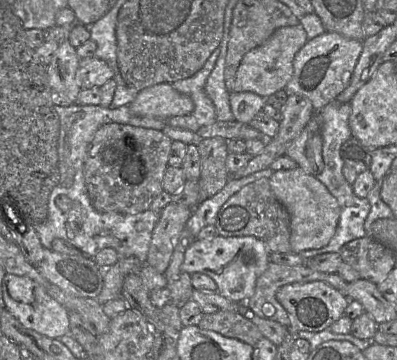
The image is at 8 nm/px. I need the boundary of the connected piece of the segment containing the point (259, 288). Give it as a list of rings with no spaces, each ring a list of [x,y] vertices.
[[[271,263],[256,281],[255,292],[245,303],[257,316],[286,326],[291,325],[288,312],[277,301],[277,290],[287,284],[323,281],[346,295],[348,283],[338,273],[324,273],[305,264],[289,265]]]

